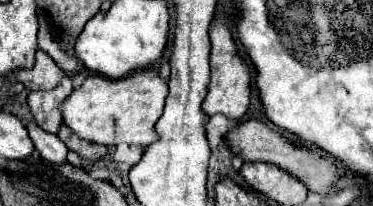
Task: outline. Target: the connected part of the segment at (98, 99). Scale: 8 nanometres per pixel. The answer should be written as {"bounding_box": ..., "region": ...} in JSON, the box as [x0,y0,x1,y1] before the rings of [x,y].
{"bounding_box":[61,69,167,145],"region":[[[153,69],[135,71],[123,79],[109,79],[101,75],[87,77],[79,89],[61,105],[63,121],[81,139],[101,145],[151,145],[155,143],[155,123],[161,117],[163,101],[167,97],[167,79]]]}

